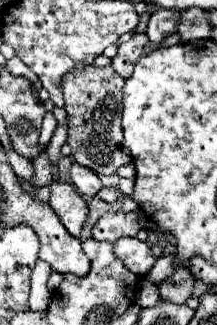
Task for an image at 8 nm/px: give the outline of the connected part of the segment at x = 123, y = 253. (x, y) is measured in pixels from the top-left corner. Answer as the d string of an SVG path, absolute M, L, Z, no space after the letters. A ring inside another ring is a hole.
M124 237L114 243L116 255L122 259L122 263L138 277L144 277L150 273L150 269L156 263L154 253L146 243L142 243L136 237Z

